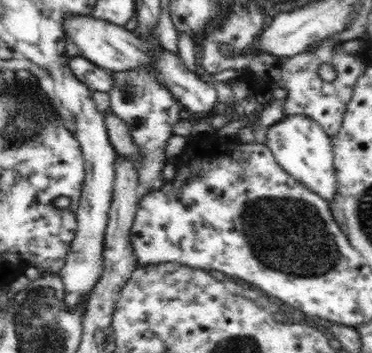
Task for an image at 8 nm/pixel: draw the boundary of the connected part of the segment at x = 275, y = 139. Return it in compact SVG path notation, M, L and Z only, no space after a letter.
M287 115L266 129L267 147L273 152L277 163L292 178L315 192L323 200L333 203L338 195L335 166L333 166L333 144L323 128L306 115Z

